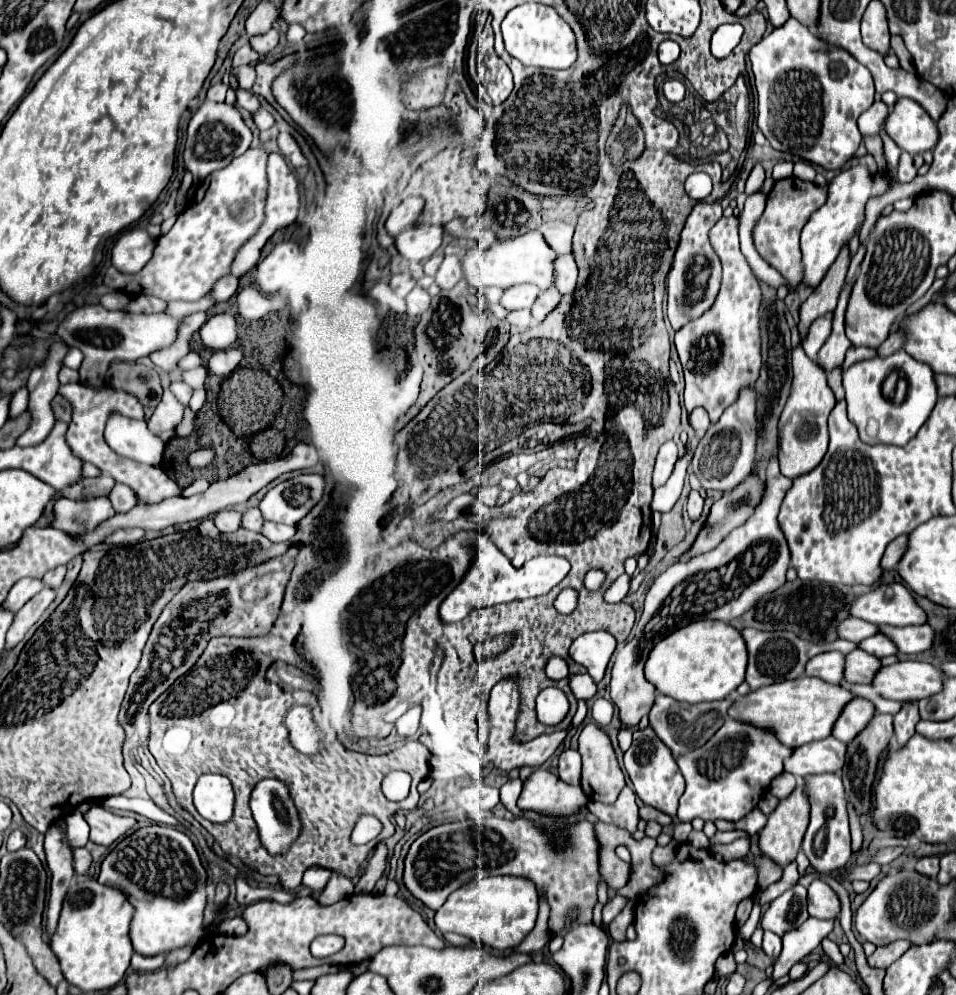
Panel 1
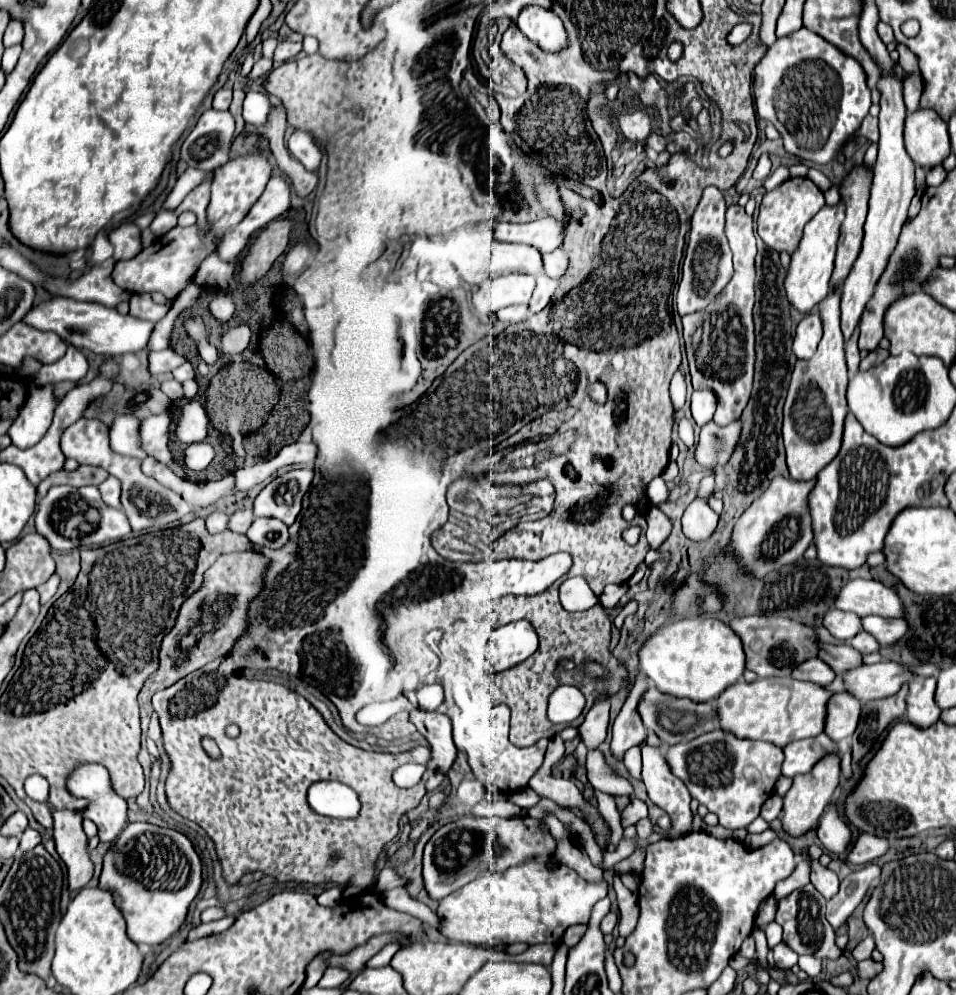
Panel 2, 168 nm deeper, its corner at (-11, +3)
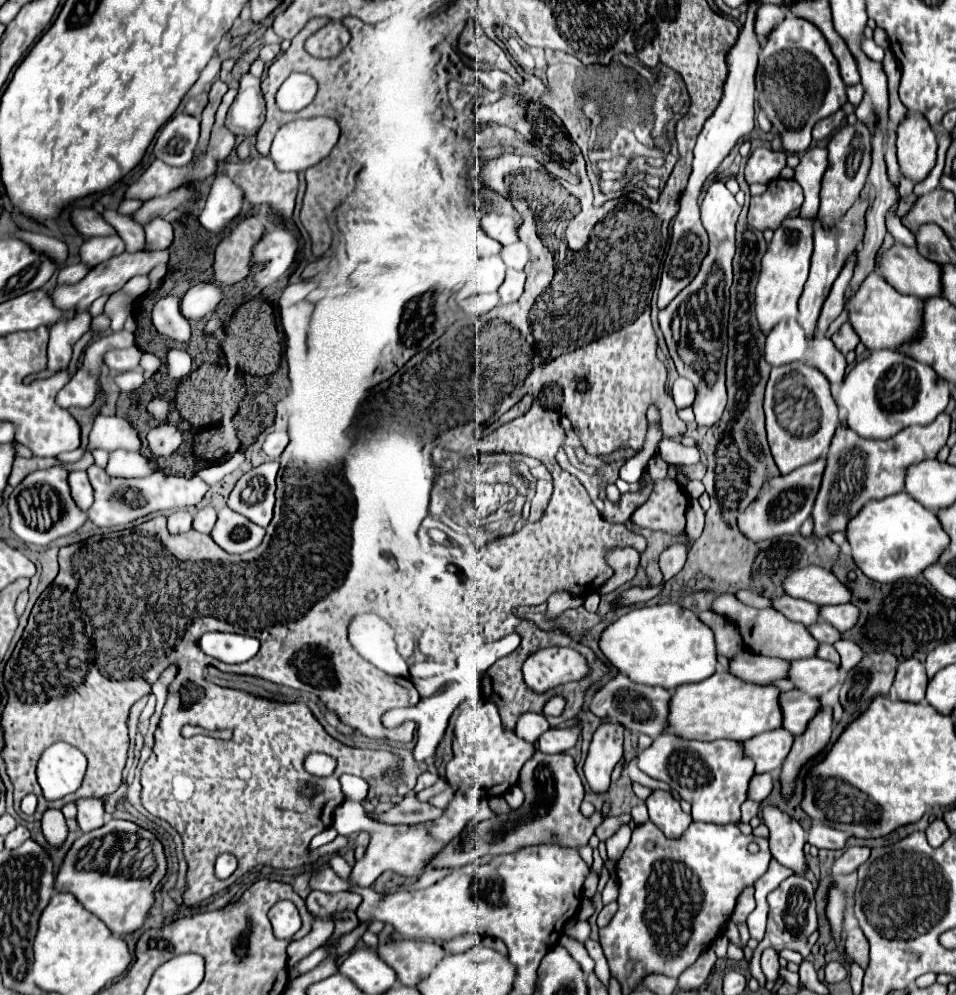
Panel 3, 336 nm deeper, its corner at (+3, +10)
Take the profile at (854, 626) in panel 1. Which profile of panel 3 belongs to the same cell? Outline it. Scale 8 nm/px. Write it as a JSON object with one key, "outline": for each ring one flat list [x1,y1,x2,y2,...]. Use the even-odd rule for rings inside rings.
{"outline":[[792,596,774,598,774,608,780,610,788,620,800,622,804,626,812,626,820,620,820,606,812,602,804,602,800,598,792,598]]}

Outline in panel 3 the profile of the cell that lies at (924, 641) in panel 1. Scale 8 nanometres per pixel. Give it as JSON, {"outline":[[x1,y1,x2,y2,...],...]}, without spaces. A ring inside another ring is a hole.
{"outline":[[846,604,846,606,824,606,822,608,822,618,826,622,830,622,832,626,836,626,840,632,846,632,852,626,856,626,856,622,860,618,860,610,854,604]]}

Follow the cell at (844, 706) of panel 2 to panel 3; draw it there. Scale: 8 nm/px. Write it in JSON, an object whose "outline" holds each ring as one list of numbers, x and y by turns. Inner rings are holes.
{"outline":[[790,690,780,694,780,706,784,706,784,728,798,736,804,734,810,720,820,712,822,702,802,690]]}

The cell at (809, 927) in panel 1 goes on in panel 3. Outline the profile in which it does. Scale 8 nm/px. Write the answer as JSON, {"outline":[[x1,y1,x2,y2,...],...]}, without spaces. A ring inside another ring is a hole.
{"outline":[[866,846,846,848,844,854,834,862,832,876,840,876,844,872,856,872,860,868,860,864,866,862,868,856,870,856,870,848,866,848]]}

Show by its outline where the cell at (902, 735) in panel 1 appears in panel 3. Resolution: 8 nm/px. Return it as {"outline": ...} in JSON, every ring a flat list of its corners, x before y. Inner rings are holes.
{"outline":[[916,658,908,660,908,662,900,662,898,666,898,674,894,680,894,694,898,700,902,702,924,702,926,698,926,670,924,664]]}

